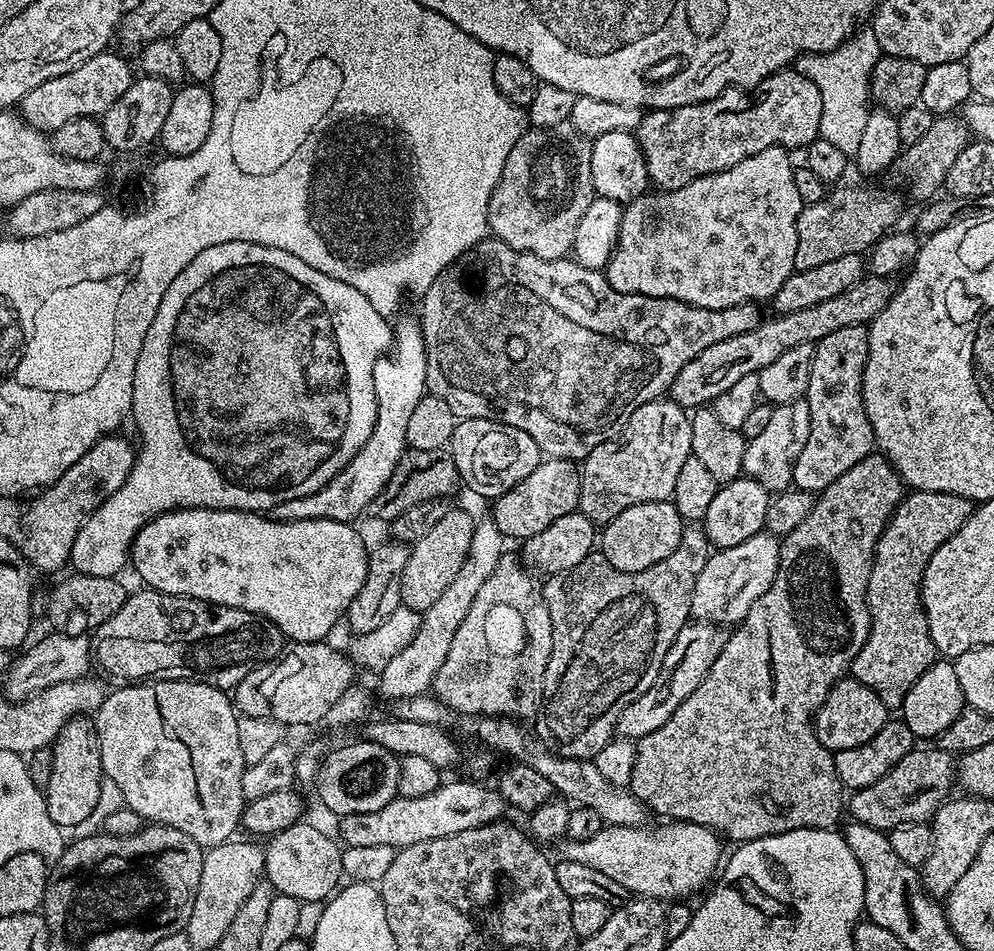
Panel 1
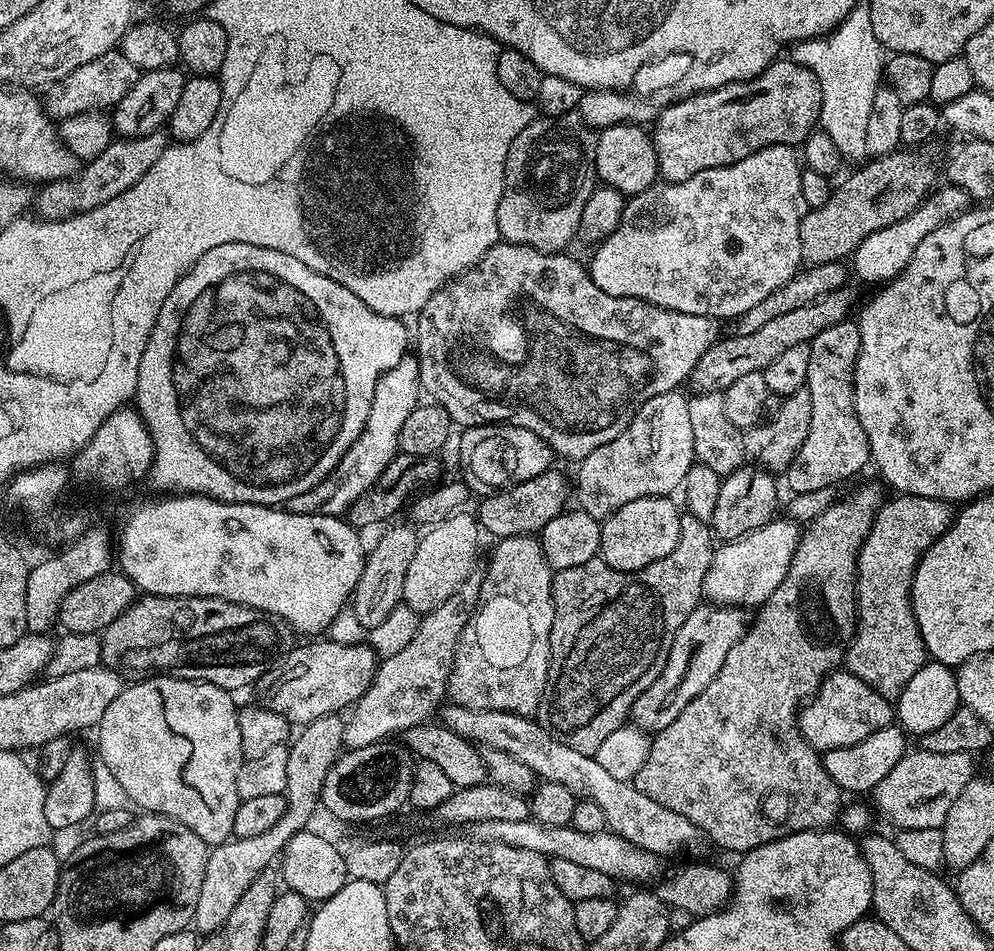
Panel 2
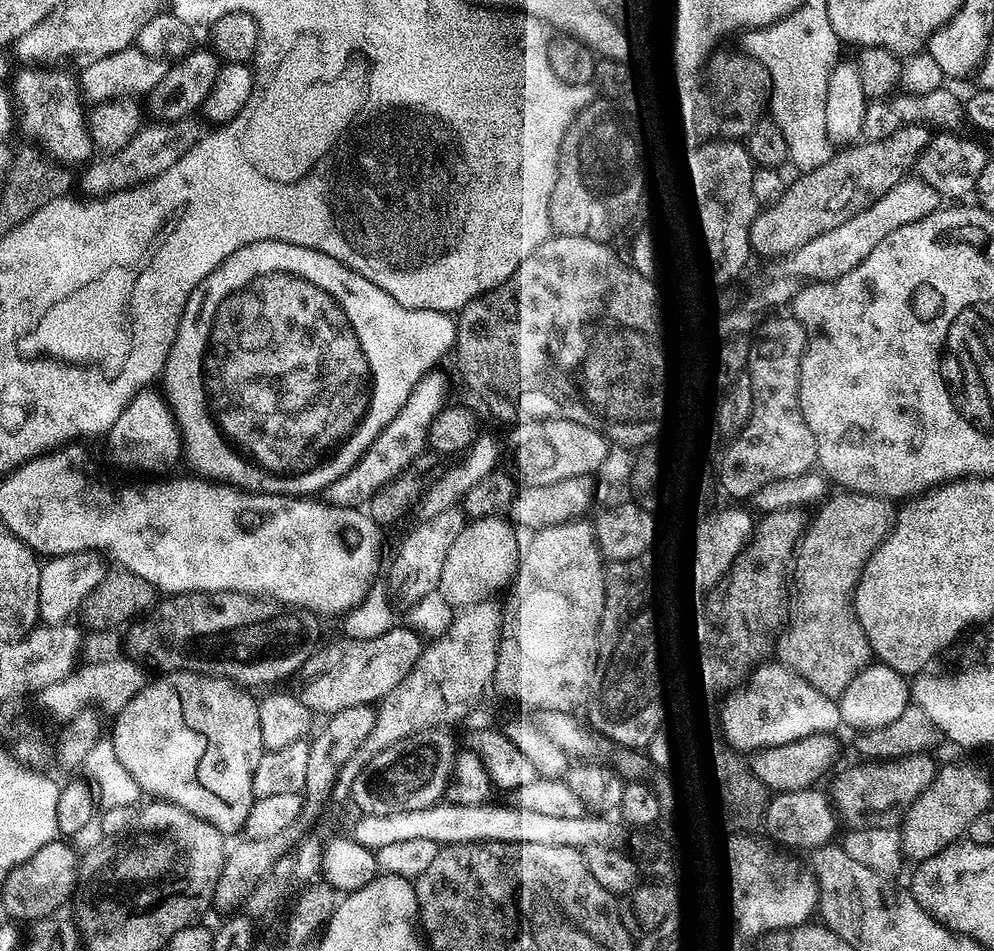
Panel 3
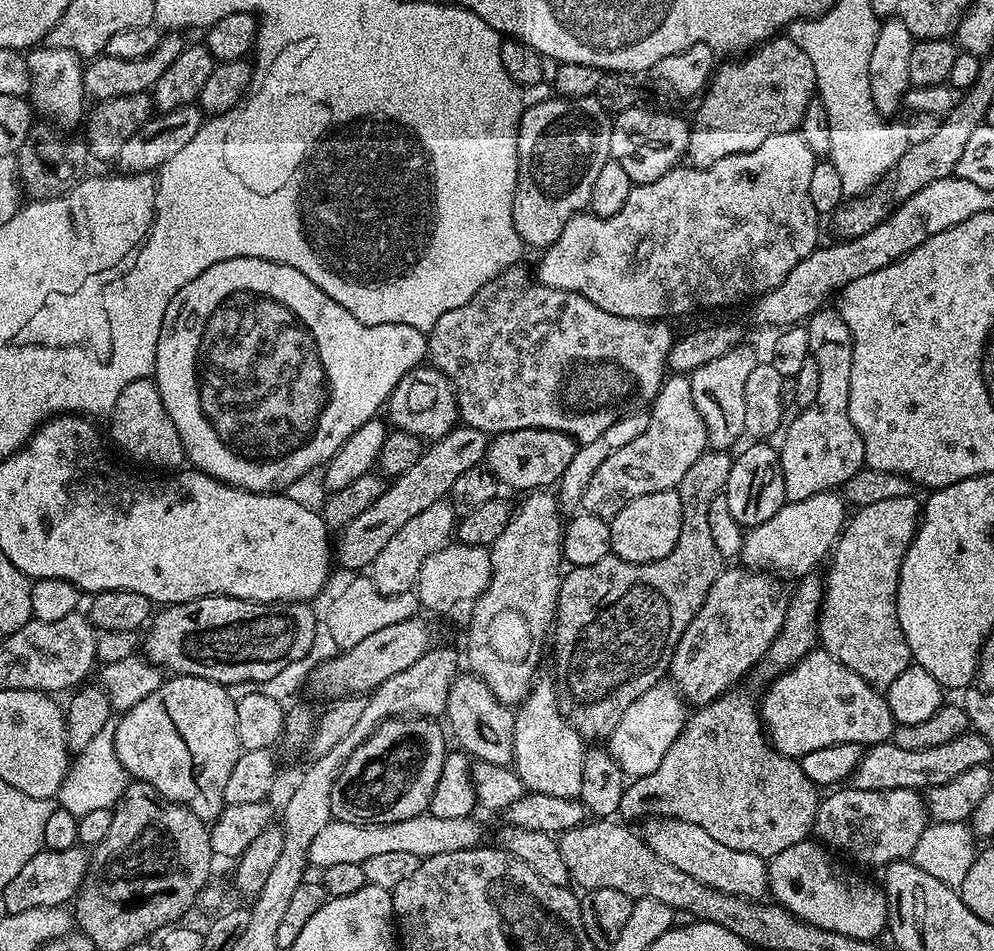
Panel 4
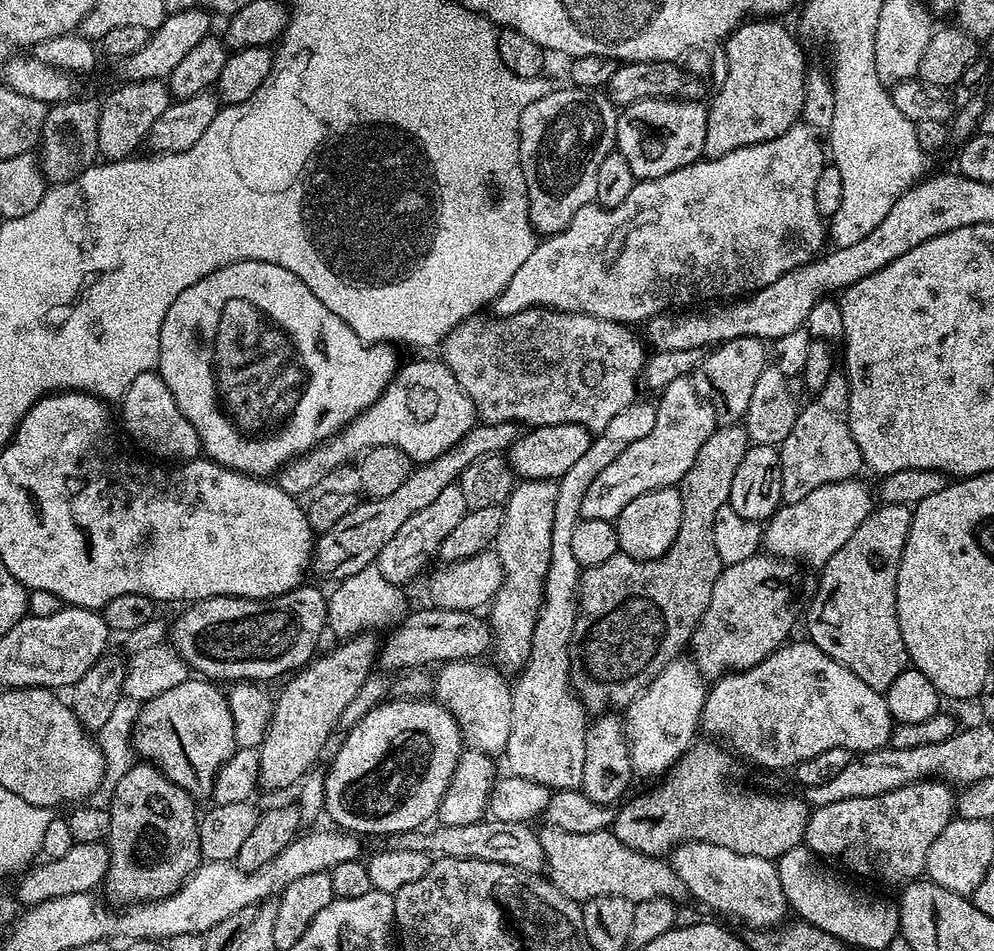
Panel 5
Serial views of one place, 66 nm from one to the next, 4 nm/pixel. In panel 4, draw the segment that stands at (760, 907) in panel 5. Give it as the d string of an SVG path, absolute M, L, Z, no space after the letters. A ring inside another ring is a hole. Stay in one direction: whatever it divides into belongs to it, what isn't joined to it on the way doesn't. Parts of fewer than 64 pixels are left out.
M649 817L642 825L640 835L660 858L665 858L678 870L685 871L696 881L724 893L743 896L744 899L761 899L769 889L769 867L760 856L746 851L733 850L717 842L702 826L672 817Z

